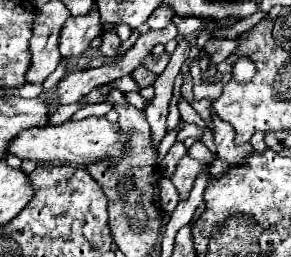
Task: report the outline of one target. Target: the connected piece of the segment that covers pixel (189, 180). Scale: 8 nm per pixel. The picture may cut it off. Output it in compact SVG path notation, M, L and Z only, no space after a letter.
M188 154L180 160L180 164L178 164L178 168L176 168L174 176L172 176L172 182L174 182L174 186L176 186L176 190L178 190L178 194L180 194L182 200L188 198L194 180L196 180L206 168L208 168L206 162L194 160L194 158L190 158Z

